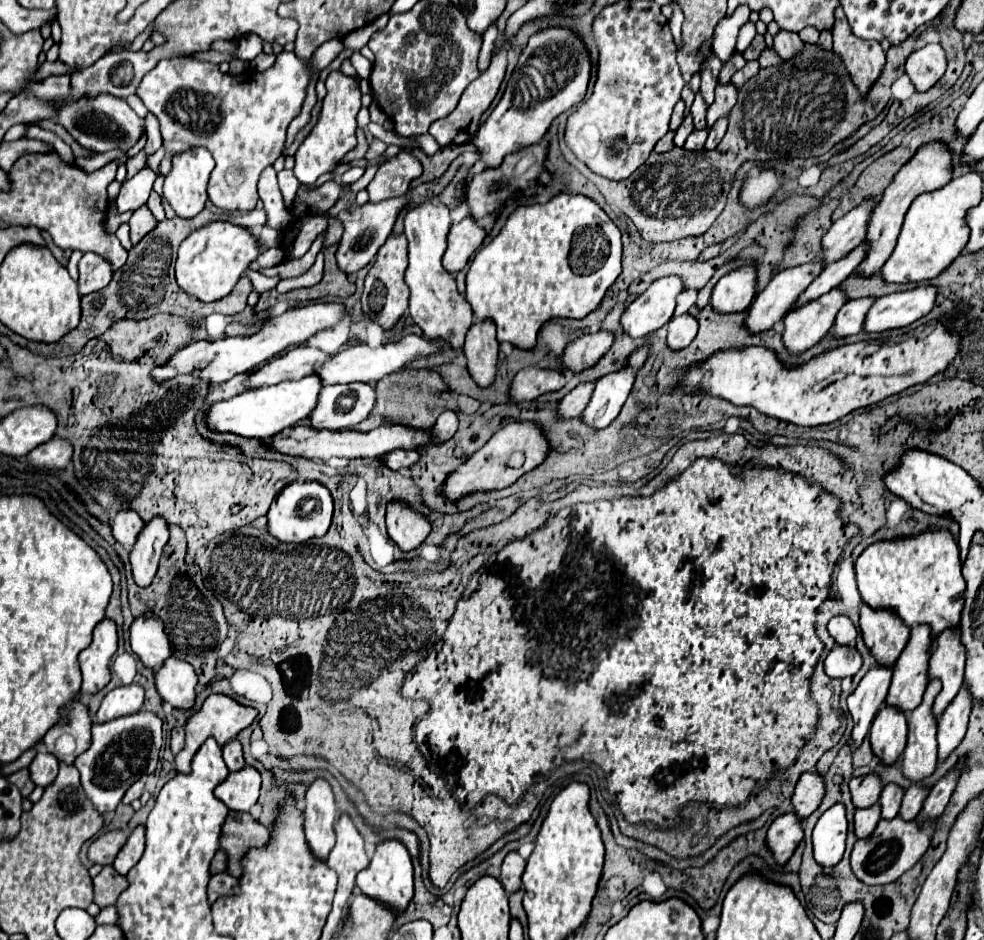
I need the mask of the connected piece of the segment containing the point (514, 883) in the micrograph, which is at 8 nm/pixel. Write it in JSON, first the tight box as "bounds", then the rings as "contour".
{"bounds":[500,851,526,895],"contour":[[[510,851],[510,853],[504,857],[500,883],[502,883],[504,891],[506,891],[506,895],[512,895],[514,891],[520,889],[524,867],[526,867],[526,861],[520,857],[518,851]]]}

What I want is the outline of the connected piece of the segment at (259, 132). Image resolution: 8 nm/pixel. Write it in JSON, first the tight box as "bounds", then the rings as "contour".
{"bounds":[136,39,344,211],"contour":[[[340,39],[326,41],[324,45],[320,45],[320,49],[316,49],[316,57],[312,57],[312,61],[300,61],[300,57],[296,57],[294,51],[292,53],[282,51],[276,55],[276,61],[270,69],[258,71],[258,73],[246,71],[242,77],[220,73],[216,63],[204,63],[204,61],[188,59],[188,57],[162,59],[150,73],[146,73],[136,95],[144,101],[148,111],[158,117],[168,155],[174,155],[188,147],[198,147],[198,145],[210,149],[216,161],[216,167],[208,182],[209,200],[220,209],[252,211],[258,201],[258,191],[256,191],[258,177],[264,167],[272,165],[282,155],[286,129],[290,121],[302,109],[302,103],[306,99],[306,87],[308,87],[308,81],[312,79],[312,73],[318,73],[324,67],[328,67],[342,49],[344,47]]]}

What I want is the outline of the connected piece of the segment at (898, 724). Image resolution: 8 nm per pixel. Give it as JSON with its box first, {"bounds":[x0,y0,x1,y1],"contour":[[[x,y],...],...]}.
{"bounds":[870,705,908,763],"contour":[[[886,705],[876,713],[870,729],[870,743],[874,755],[878,755],[884,763],[894,763],[906,747],[908,723],[904,711],[894,705]]]}

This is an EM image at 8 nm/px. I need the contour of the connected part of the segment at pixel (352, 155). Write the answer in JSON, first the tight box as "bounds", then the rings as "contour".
{"bounds":[344,129,368,163],"contour":[[[362,129],[356,131],[356,137],[358,137],[358,145],[344,157],[344,163],[354,161],[354,159],[362,159],[364,153],[366,153],[366,149],[368,149],[368,143],[366,143],[366,137],[364,137],[364,131]]]}

